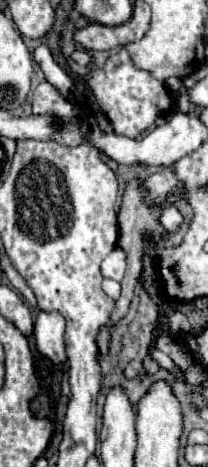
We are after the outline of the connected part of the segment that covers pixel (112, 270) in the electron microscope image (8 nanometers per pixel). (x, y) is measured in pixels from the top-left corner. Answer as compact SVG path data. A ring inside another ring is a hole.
M116 247L104 261L102 261L102 275L122 281L126 273L126 251L122 247Z

